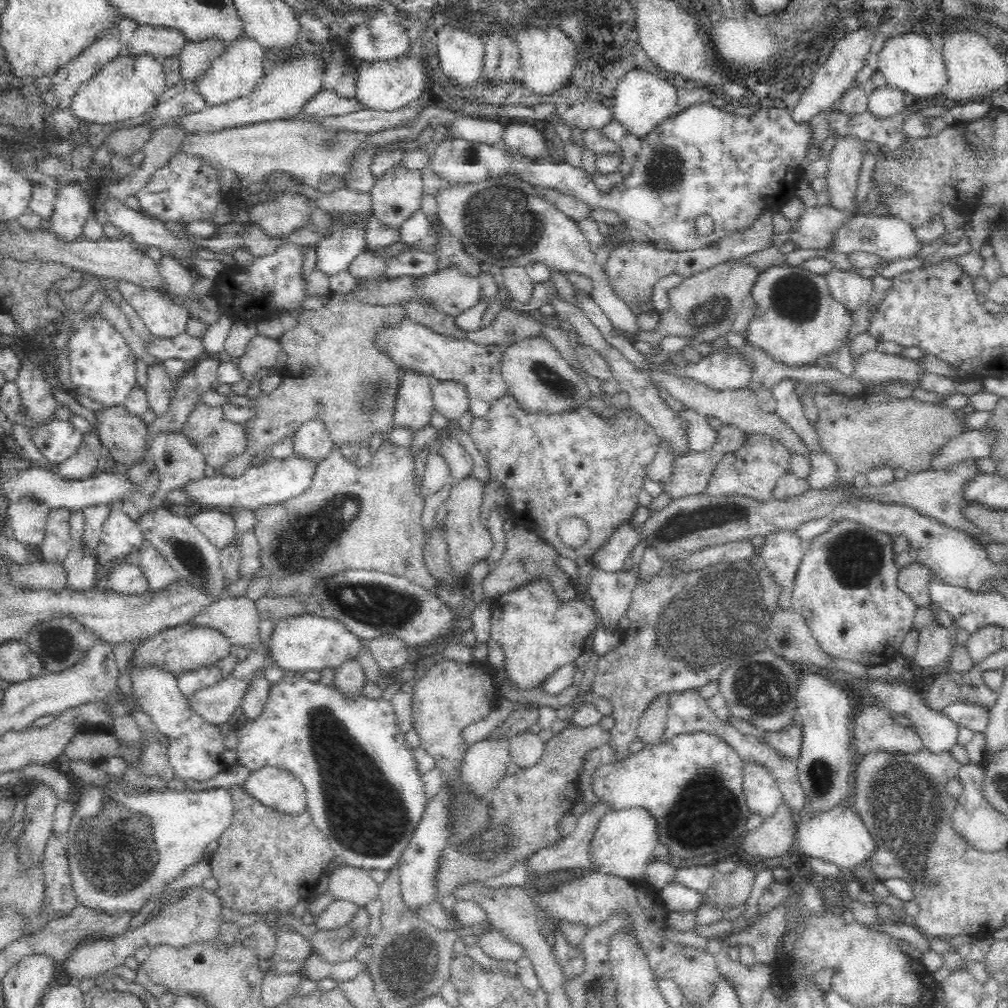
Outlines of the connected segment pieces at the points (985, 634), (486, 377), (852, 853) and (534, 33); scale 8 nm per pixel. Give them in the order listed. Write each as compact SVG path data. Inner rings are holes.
M987 626L972 633L967 640L967 651L972 661L972 669L982 664L990 654L998 652L1002 647L1002 634L1005 629L997 626Z
M408 317L396 330L382 333L380 343L406 371L429 377L433 382L454 382L462 385L468 397L468 412L474 419L482 418L488 412L490 402L507 392L501 375L500 346L479 345L468 339L438 334Z
M852 806L834 810L830 813L818 813L810 820L804 820L798 827L796 845L810 858L825 860L828 865L836 864L847 877L854 866L867 864L876 850L874 839Z
M554 28L554 30L538 29L522 33L516 40L519 49L520 83L523 86L538 96L554 94L560 88L566 87L564 83L571 78L572 70L575 67L574 54L576 54L574 44L566 34L562 34L558 28Z

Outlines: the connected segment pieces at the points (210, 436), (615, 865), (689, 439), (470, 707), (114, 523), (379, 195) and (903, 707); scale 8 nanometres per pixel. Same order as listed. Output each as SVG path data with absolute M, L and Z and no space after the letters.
M200 401L184 423L183 433L204 454L206 463L216 471L221 471L232 457L239 456L246 448L246 435L240 424L227 421L220 405L209 406Z
M624 809L604 814L588 844L590 872L635 881L646 877L648 865L654 860L652 852L658 845L658 837L654 834L654 821L646 810Z
M682 408L682 410L674 412L678 421L682 421L684 425L684 439L689 451L701 452L710 449L710 444L716 436L716 430L708 423L708 417L694 412L690 408Z
M442 661L436 666L429 665L414 679L413 726L421 740L420 749L430 754L443 768L443 778L463 760L467 746L462 745L460 739L462 728L482 720L493 708L496 697L492 702L486 697L498 689L492 679L495 672L485 662L463 665L456 661Z
M121 506L110 509L102 526L101 544L98 545L98 564L132 554L143 540L138 522L130 519Z
M402 165L388 169L381 179L375 181L371 190L371 214L382 224L399 229L412 214L421 209L425 186L419 170L406 170Z
M864 676L866 681L865 688L867 687L867 693L871 695L871 702L879 702L881 706L886 709L897 711L910 719L911 727L919 734L923 740L923 746L932 753L950 753L952 748L957 744L957 736L959 733L959 726L950 717L944 713L934 710L922 700L922 696L919 693L915 693L902 682L888 683L884 678L872 679Z

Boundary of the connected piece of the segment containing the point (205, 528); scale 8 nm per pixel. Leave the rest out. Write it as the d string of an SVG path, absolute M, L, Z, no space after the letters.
M200 510L190 518L191 522L215 544L216 547L223 549L233 544L234 539L238 538L238 522L235 514L220 512L220 510Z

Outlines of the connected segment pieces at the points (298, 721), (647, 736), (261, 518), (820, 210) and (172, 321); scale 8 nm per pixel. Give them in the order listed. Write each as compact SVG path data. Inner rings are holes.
M285 673L283 680L271 687L270 694L264 712L256 720L248 720L244 726L237 727L235 730L236 738L238 738L238 744L235 748L238 762L248 770L258 770L260 767L268 765L280 767L282 770L297 776L302 785L304 785L307 794L307 811L313 818L317 829L326 835L335 857L340 858L343 865L348 865L349 867L365 870L376 868L376 870L388 872L392 867L396 866L406 846L409 845L409 840L413 837L414 831L421 824L428 802L425 782L418 771L418 764L416 764L416 758L414 757L416 750L410 747L406 737L404 737L405 733L398 728L391 701L364 696L360 701L348 705L346 701L342 700L342 697L338 696L338 693L334 692L332 686L322 685L319 681L306 681L306 679L302 679L295 673Z
M662 695L654 699L638 720L636 740L640 738L645 745L661 740L666 728L665 722L668 709L668 695Z
M383 443L373 455L366 470L354 468L347 462L334 445L334 450L315 466L310 485L294 498L261 506L252 511L255 518L256 535L260 546L258 558L260 570L254 573L245 590L245 597L252 601L264 597L311 597L313 590L325 578L351 570L375 570L376 572L398 575L426 589L433 589L436 579L427 569L424 552L426 533L421 523L424 498L418 494L413 481L414 461L408 448L394 443Z
M828 204L805 207L798 220L790 221L788 238L796 249L820 249L830 242L836 226L850 216L852 213L836 210Z
M121 281L119 288L120 295L138 313L150 334L162 340L173 340L186 333L190 320L188 311L170 297L126 281Z

